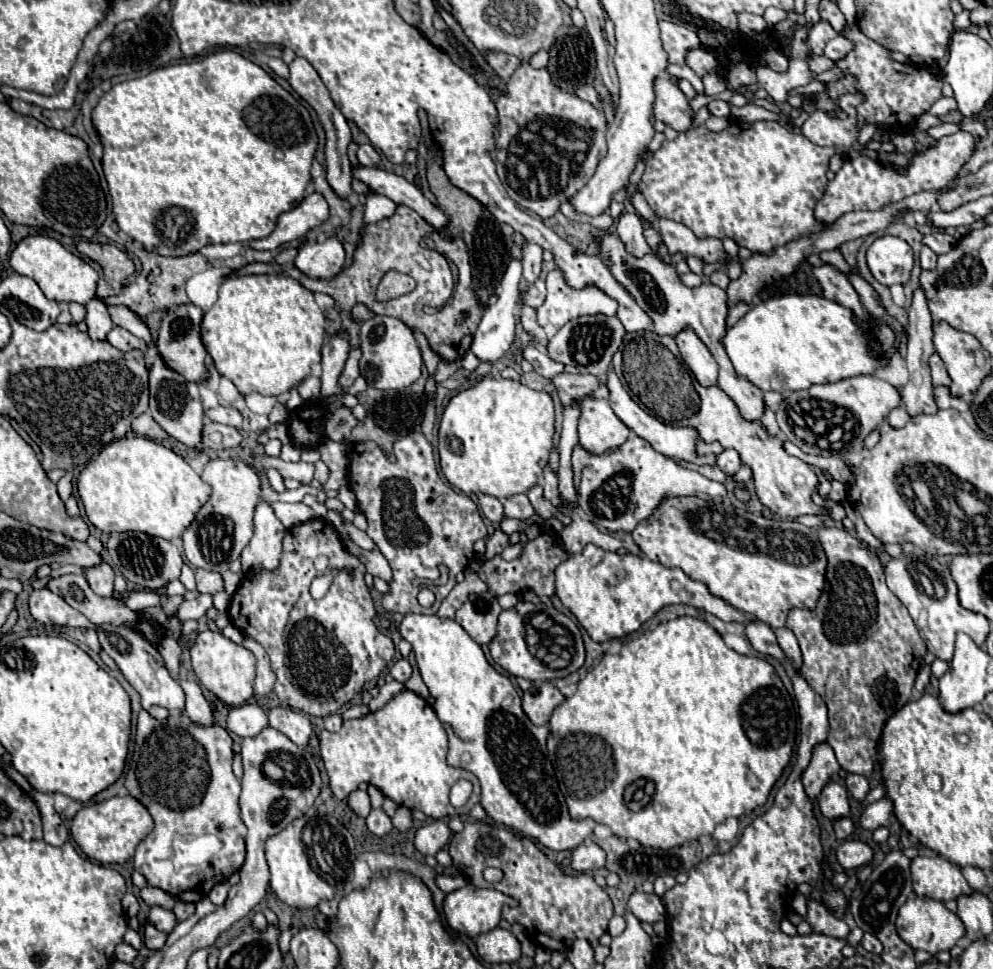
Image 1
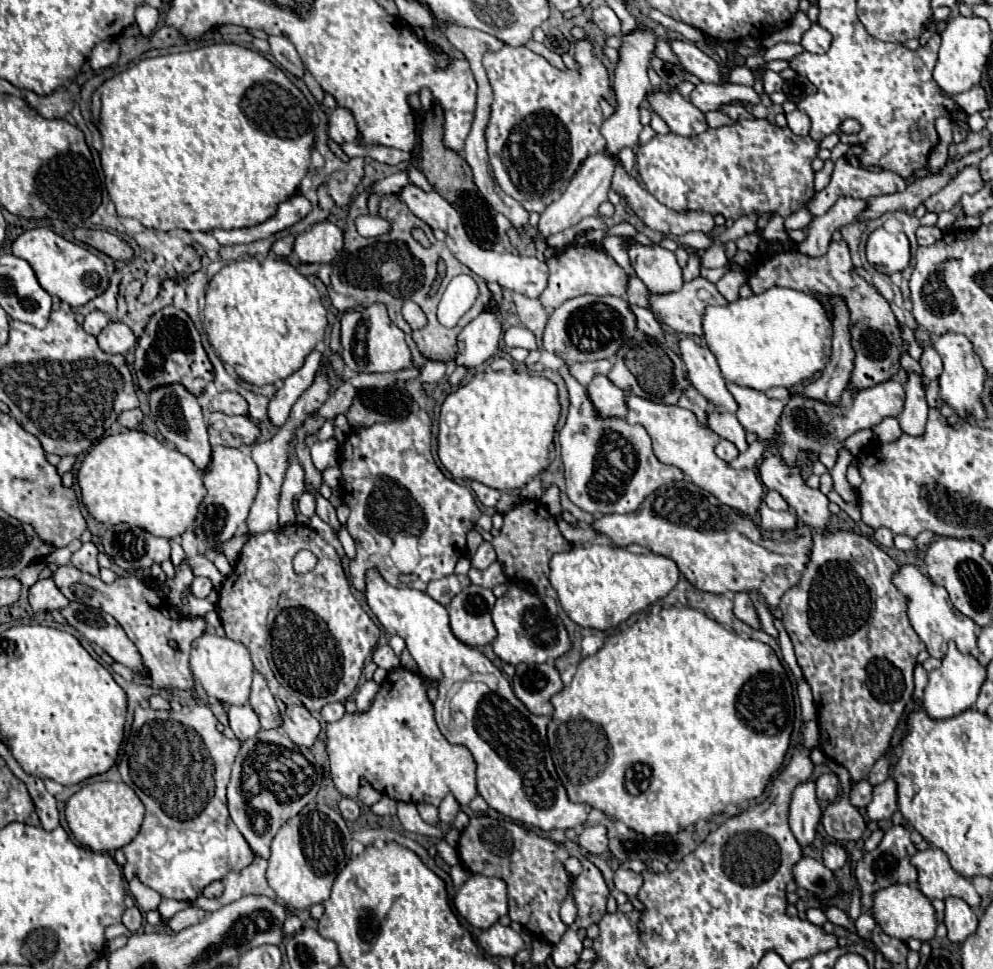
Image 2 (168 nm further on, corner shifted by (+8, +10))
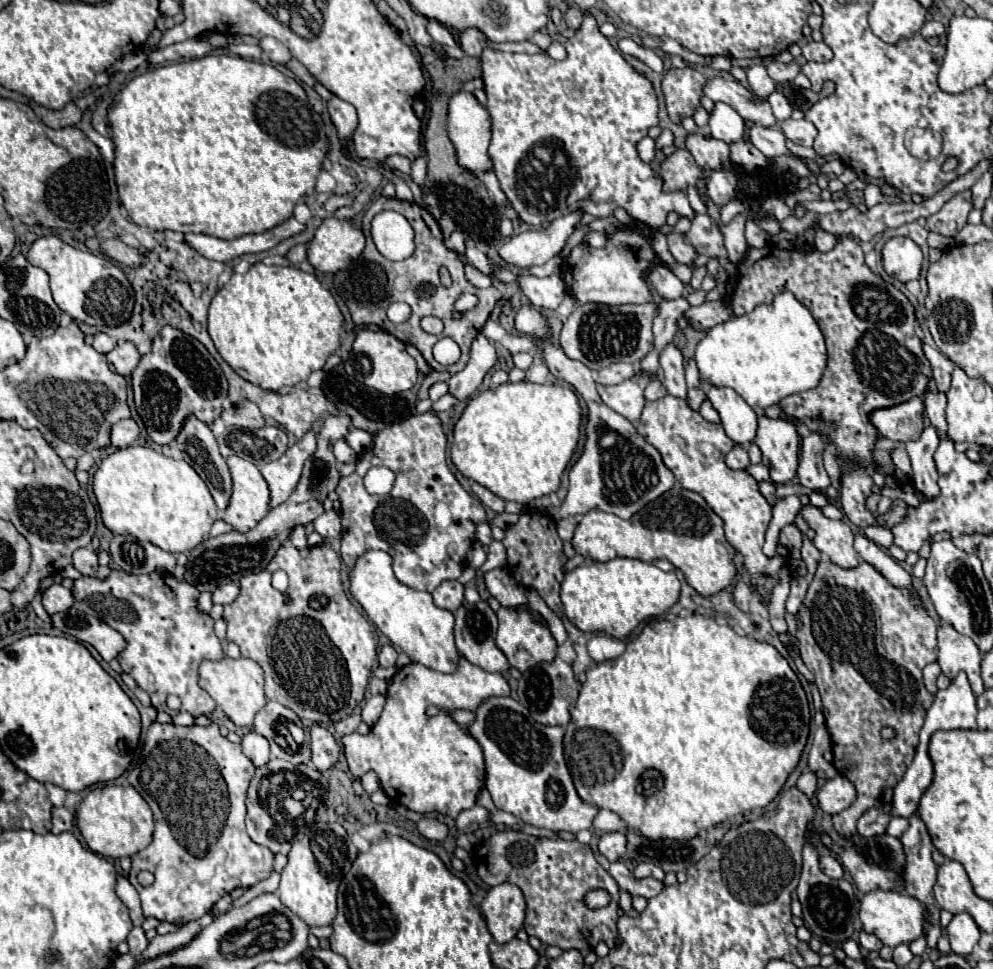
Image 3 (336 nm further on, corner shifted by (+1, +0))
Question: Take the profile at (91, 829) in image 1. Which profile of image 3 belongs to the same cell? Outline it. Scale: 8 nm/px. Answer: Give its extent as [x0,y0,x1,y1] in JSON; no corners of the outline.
[76,784,154,858]

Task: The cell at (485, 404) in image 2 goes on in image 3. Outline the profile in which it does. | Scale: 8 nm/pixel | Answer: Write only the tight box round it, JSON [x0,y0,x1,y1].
[452,382,582,504]

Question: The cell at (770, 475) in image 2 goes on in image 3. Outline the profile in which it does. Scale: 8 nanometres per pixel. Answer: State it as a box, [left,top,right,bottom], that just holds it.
[802,506,860,568]

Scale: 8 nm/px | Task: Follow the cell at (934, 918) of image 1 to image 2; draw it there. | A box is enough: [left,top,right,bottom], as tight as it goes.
[875,884,937,942]

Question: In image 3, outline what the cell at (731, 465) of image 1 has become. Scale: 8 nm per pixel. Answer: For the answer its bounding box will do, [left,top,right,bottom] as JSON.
[726,446,750,470]

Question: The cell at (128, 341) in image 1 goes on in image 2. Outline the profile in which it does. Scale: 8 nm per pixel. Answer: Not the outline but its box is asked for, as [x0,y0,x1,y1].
[97,322,137,354]

